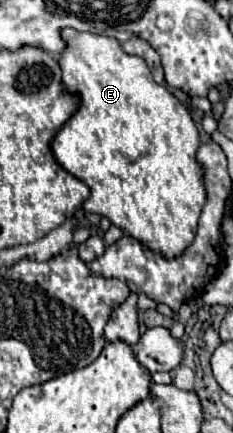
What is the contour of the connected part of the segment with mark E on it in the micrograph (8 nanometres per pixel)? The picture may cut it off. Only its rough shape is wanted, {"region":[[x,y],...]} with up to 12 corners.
{"region":[[65,30],[51,144],[163,258],[207,202],[189,110],[117,40]]}

